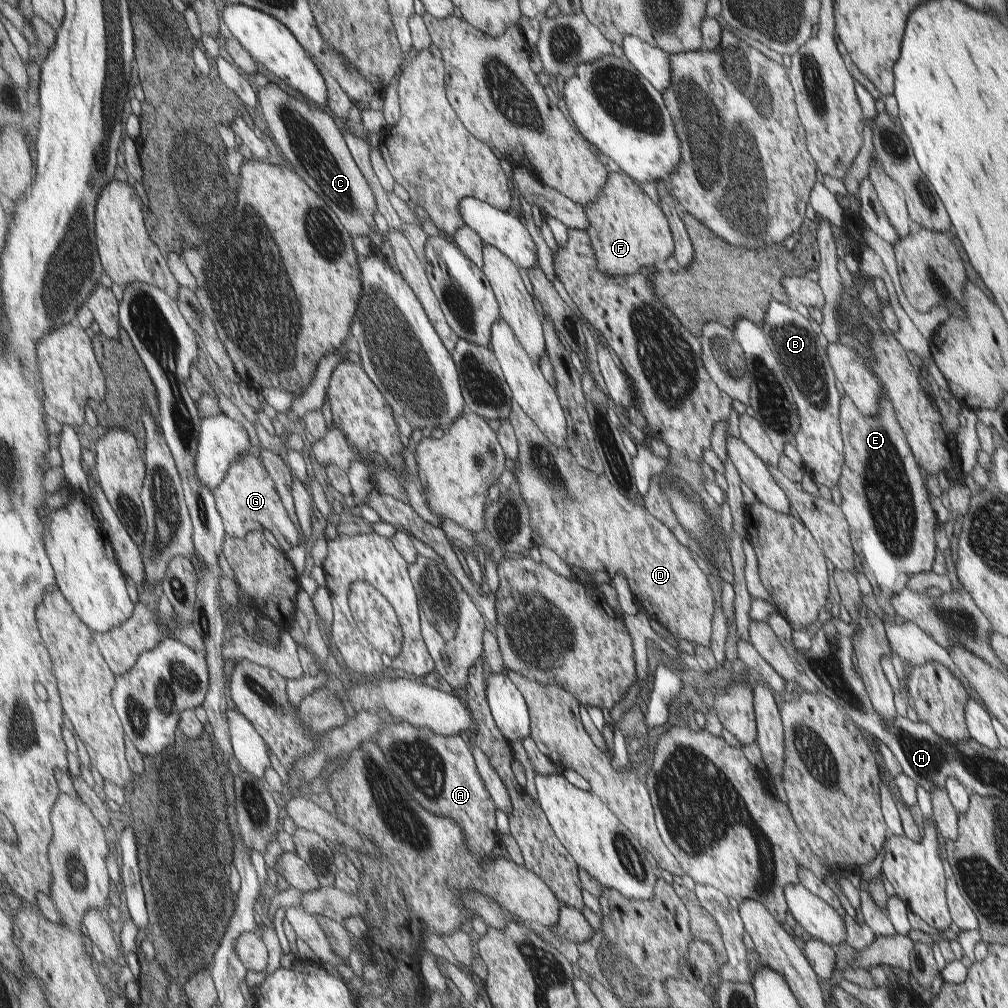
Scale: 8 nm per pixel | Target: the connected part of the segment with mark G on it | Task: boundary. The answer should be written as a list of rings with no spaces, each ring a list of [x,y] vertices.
[[[250,452],[231,463],[223,484],[214,493],[227,535],[245,538],[251,532],[262,532],[262,529],[266,529],[279,542],[283,551],[289,548],[294,550],[301,545],[295,522],[291,522],[291,516],[277,492],[275,480],[261,460]]]

